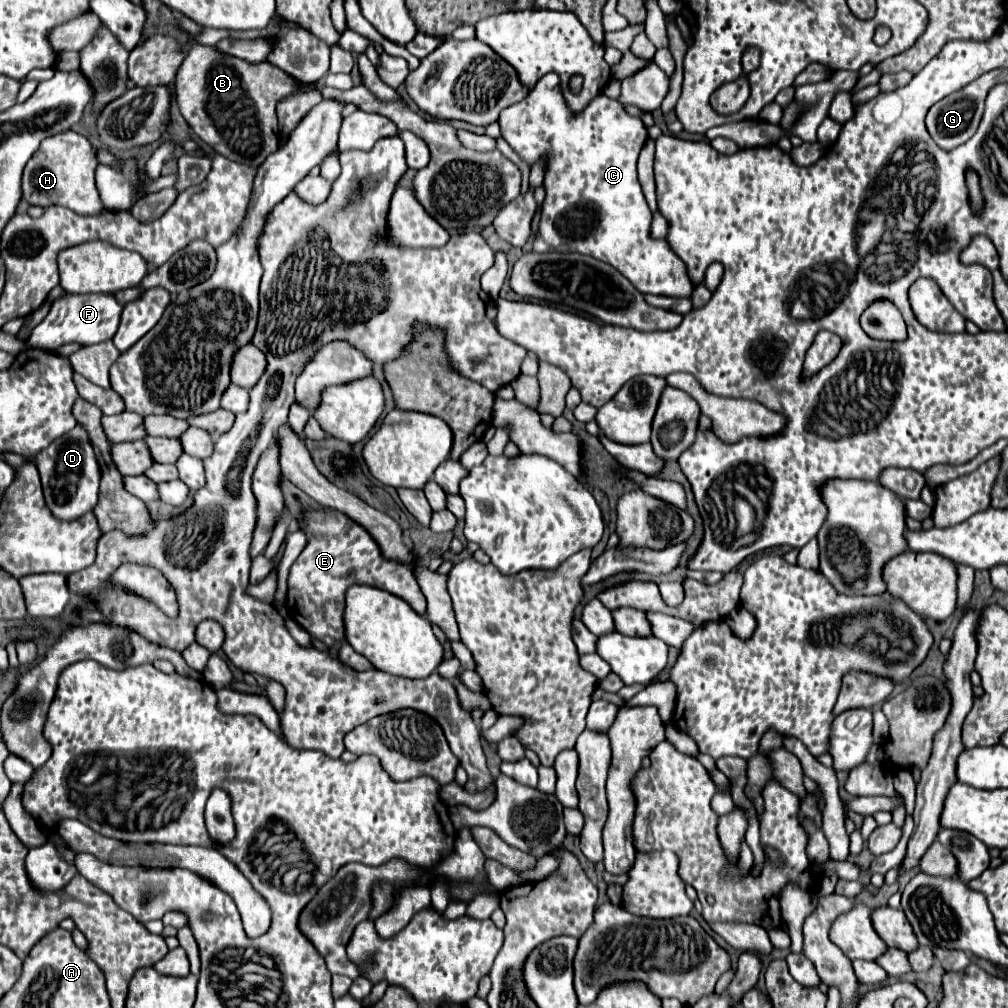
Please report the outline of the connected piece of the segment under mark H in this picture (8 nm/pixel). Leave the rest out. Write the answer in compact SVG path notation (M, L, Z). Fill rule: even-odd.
M74 130L54 134L40 144L38 156L34 154L28 160L22 176L22 198L32 206L46 208L58 204L84 216L100 214L106 208L102 206L96 180L94 180L96 166L98 166L96 150L92 148L88 138L76 134Z

